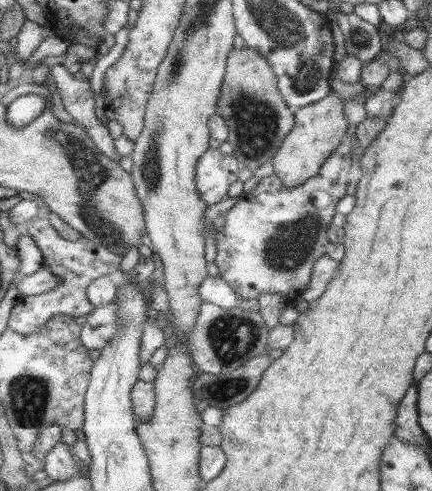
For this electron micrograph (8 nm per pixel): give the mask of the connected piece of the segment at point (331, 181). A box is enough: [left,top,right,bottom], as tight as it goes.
[214,141,352,299]

